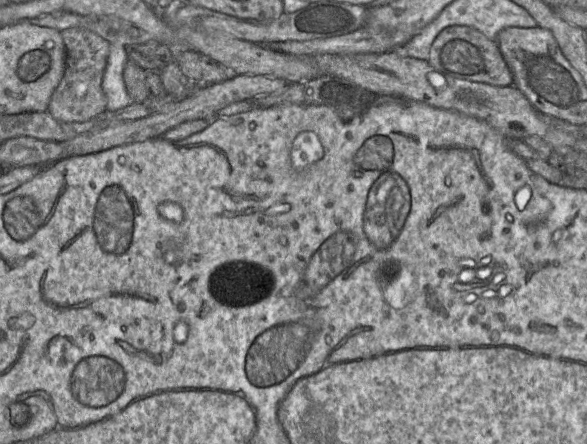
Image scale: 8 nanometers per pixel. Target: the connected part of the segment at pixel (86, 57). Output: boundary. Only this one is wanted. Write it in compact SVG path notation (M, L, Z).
M68 28L60 33L66 51L65 72L51 96L47 112L61 122L85 122L108 112L106 96L102 89L102 78L108 61L110 44L86 29Z

